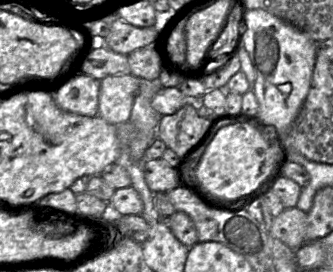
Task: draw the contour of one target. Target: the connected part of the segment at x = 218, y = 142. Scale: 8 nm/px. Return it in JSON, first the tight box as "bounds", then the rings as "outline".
{"bounds":[189,123,280,200],"outline":[[[236,123],[219,129],[197,158],[189,176],[210,197],[232,200],[253,191],[273,168],[280,154],[277,144],[254,127]]]}

